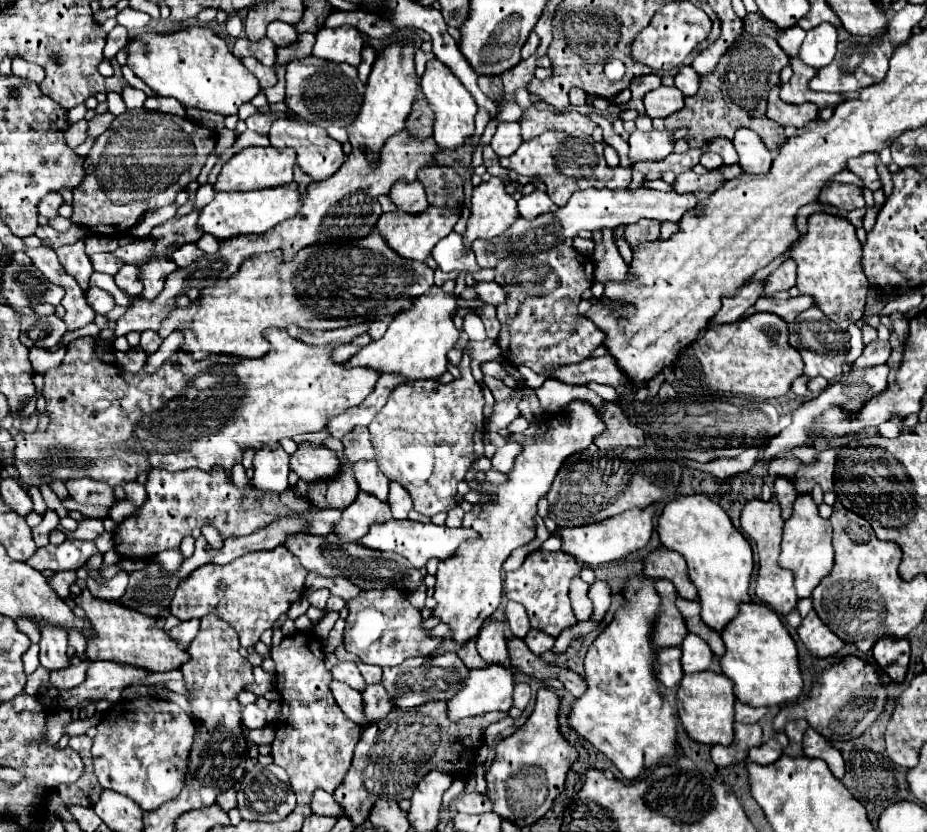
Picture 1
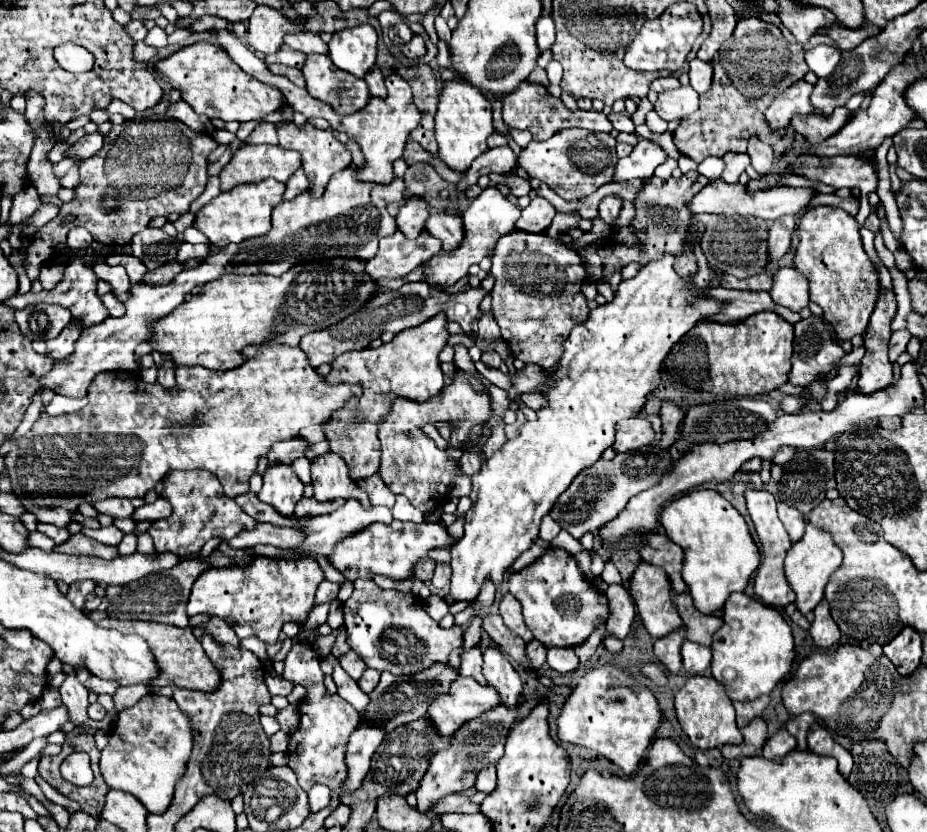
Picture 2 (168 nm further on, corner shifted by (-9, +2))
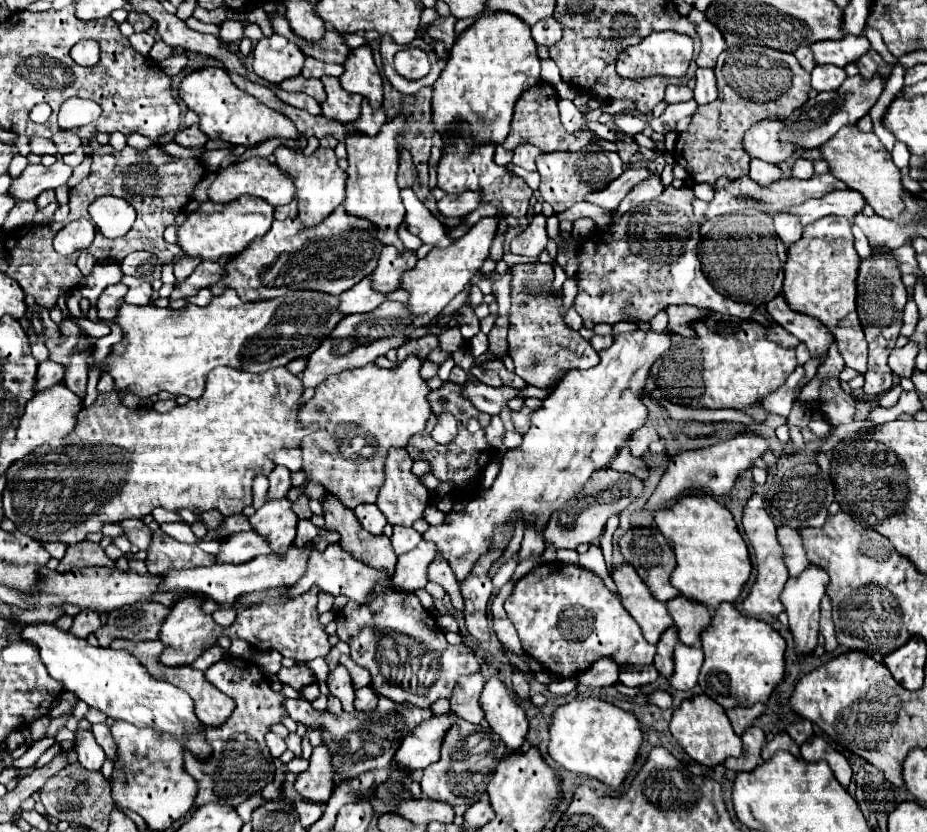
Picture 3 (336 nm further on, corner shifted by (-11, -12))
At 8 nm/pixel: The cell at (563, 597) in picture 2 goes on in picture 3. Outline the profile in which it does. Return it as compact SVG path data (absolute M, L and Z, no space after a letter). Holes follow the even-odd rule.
M562 562L536 566L532 572L528 572L524 578L516 582L514 592L506 600L504 608L518 630L524 650L532 654L532 658L536 658L540 664L544 664L546 670L562 678L588 670L596 660L604 656L614 658L620 666L644 666L652 664L652 658L656 654L656 648L644 640L640 626L624 610L620 598L614 592L610 592L596 574L580 566L566 566Z

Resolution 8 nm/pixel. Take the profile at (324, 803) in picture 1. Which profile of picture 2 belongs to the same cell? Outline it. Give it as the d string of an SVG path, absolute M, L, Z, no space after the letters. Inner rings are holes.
M314 784L308 790L308 800L310 800L310 810L318 812L330 804L330 788L324 784Z

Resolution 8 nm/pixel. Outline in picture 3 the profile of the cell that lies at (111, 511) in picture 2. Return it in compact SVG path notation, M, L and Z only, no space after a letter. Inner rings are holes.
M128 518L128 520L122 520L118 522L118 526L124 530L124 536L134 544L138 546L140 550L146 550L150 546L150 540L152 540L152 532L148 530L148 526L142 522L142 520L136 520L136 518Z

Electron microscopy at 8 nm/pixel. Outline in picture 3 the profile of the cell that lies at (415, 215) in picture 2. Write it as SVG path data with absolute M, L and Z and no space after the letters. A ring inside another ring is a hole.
M384 246L374 270L374 288L380 292L394 292L400 286L402 274L412 270L416 260L418 256L414 250L404 248L402 252L396 252L394 246Z

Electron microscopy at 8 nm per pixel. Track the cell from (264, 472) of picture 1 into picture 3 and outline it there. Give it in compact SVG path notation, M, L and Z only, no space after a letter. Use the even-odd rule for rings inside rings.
M288 498L268 500L262 508L250 516L250 524L258 534L264 534L272 546L272 552L284 554L296 536L296 512L292 510L292 502Z

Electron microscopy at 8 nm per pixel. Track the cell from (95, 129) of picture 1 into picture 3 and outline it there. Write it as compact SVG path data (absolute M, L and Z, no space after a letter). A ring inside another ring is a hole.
M56 160L50 168L46 168L42 164L38 164L38 166L28 164L24 168L24 172L20 174L20 178L12 182L8 192L16 200L34 200L40 192L44 192L48 188L64 186L70 176L72 176L72 168L66 166L62 160Z

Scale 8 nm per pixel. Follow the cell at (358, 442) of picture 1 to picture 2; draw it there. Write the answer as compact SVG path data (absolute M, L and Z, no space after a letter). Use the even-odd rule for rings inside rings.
M438 314L426 320L426 324L420 324L418 328L408 328L396 334L392 342L382 344L380 348L346 352L332 362L332 370L324 378L328 384L348 382L362 386L362 396L348 400L350 408L344 408L342 418L338 410L338 416L334 412L334 416L330 416L326 424L322 424L322 428L326 428L326 440L330 444L330 450L338 454L344 462L348 460L346 464L350 468L352 480L360 480L362 470L364 474L368 470L368 476L372 476L380 468L382 452L378 440L378 424L389 413L388 402L392 404L400 394L406 394L406 400L426 402L428 398L436 396L442 390L444 374L440 370L438 354L450 336L444 326L446 326L446 316Z

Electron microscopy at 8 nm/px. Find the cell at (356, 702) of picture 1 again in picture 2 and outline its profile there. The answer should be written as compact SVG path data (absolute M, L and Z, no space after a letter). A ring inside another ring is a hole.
M340 664L334 666L332 678L334 678L336 686L338 686L338 696L342 696L346 702L350 702L358 712L362 712L362 710L368 706L368 702L370 702L368 694L364 694L364 692L358 688L356 680L352 680L352 678L342 670Z

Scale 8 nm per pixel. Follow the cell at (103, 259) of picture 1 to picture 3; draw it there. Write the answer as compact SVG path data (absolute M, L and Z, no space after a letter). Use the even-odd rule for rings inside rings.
M122 276L122 284L128 286L128 294L124 296L126 304L136 304L136 306L150 304L152 286L148 282L142 282L140 278L132 278L132 276Z

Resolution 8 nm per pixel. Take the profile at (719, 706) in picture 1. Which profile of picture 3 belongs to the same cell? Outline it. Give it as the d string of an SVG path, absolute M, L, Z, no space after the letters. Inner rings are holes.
M696 694L684 700L678 710L674 710L670 720L670 732L678 740L678 744L686 750L686 754L702 766L716 766L716 764L722 764L728 756L742 754L742 740L732 730L732 724L726 712L716 700L712 700L706 694Z

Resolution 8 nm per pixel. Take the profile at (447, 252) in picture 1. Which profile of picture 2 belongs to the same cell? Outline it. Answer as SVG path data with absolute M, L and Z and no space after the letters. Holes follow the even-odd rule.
M430 214L424 222L424 230L430 232L434 238L442 242L442 250L450 252L458 248L458 244L464 238L464 228L462 228L462 218L454 214Z

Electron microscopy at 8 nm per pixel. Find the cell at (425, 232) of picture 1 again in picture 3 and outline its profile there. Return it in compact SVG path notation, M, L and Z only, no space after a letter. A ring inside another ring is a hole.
M368 274L354 288L346 290L344 294L340 294L340 306L338 308L346 316L356 314L356 312L370 312L370 310L378 308L386 298L388 298L388 294L376 292L372 288L372 274Z

